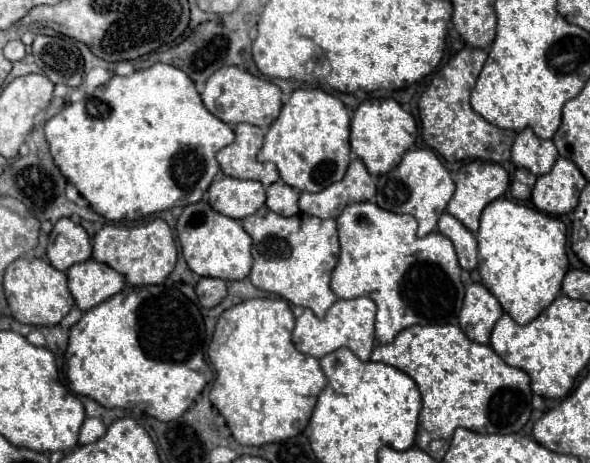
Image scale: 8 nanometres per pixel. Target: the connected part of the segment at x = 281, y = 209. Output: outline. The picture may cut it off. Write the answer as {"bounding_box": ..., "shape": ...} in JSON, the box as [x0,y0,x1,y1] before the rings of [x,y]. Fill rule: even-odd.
{"bounding_box":[267,181,299,217],"shape":[[[277,181],[267,189],[267,207],[277,215],[283,215],[283,217],[297,215],[299,213],[297,199],[299,199],[299,193],[283,181]]]}

